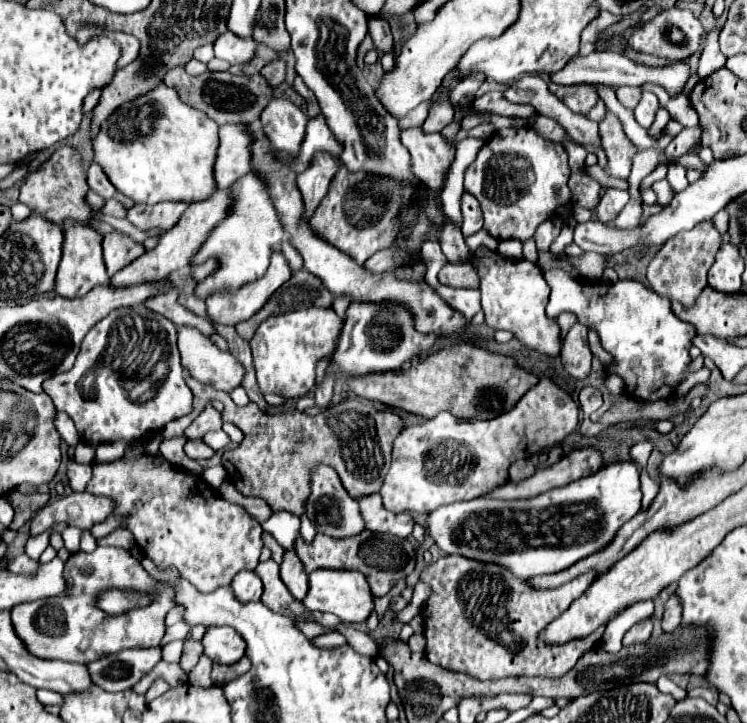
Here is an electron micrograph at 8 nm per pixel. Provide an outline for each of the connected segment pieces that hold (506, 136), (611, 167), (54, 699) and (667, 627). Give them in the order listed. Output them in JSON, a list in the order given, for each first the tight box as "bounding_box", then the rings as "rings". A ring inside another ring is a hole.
[{"bounding_box":[464,127,572,241],"rings":[[[510,127],[498,129],[480,149],[476,161],[466,169],[464,189],[480,201],[484,229],[492,237],[528,241],[542,221],[572,203],[568,179],[568,155],[560,143],[540,137],[532,127]],[[554,187],[560,191],[554,193]]]},{"bounding_box":[600,109,636,179],"rings":[[[610,109],[606,111],[604,119],[600,121],[600,133],[602,133],[602,143],[608,155],[608,167],[604,171],[612,177],[628,179],[632,157],[636,155],[636,147],[626,137],[620,119]]]},{"bounding_box":[38,691,62,707],"rings":[[[38,691],[38,701],[42,703],[42,705],[58,705],[58,707],[62,707],[62,695],[58,695],[58,693],[52,693],[52,691]]]},{"bounding_box":[662,595,682,633],"rings":[[[672,595],[666,603],[666,611],[664,611],[664,617],[662,617],[662,629],[664,633],[672,633],[680,627],[680,619],[682,619],[682,607],[678,605],[678,599],[676,595]]]}]

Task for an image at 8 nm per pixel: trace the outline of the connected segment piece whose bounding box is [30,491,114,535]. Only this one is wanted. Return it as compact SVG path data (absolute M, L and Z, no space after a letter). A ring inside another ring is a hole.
M88 491L70 493L42 507L32 519L30 533L38 535L46 531L50 525L60 523L60 521L74 525L78 529L90 529L96 523L102 523L112 513L114 513L114 501L110 497L92 495Z

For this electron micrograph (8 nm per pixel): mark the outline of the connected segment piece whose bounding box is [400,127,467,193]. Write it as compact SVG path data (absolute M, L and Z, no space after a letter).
M416 127L404 129L400 137L412 155L412 169L418 179L430 191L440 193L446 185L448 169L454 161L458 141L467 137L467 132L461 129L454 141L448 141L442 133L424 133L420 127Z

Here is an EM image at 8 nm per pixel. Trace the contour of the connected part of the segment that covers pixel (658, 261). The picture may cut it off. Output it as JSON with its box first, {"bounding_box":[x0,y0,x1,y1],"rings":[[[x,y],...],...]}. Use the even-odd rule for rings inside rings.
{"bounding_box":[648,221,720,309],"rings":[[[712,221],[698,223],[692,231],[678,233],[670,241],[666,241],[662,245],[662,249],[650,261],[650,265],[648,265],[650,287],[658,295],[662,295],[670,301],[678,301],[678,303],[682,303],[682,307],[690,309],[694,305],[694,301],[698,299],[698,295],[702,293],[702,289],[708,285],[706,275],[708,275],[710,265],[714,263],[714,255],[718,249],[720,249],[720,233],[714,229]]]}

